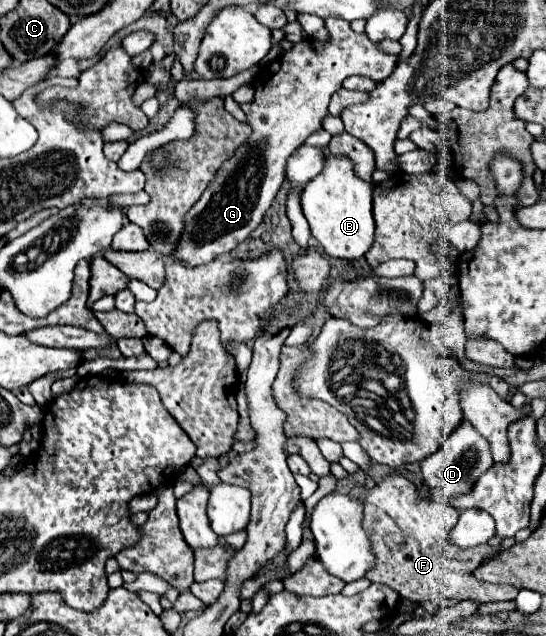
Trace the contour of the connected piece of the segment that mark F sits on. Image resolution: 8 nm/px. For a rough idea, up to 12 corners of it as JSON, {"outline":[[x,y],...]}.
{"outline":[[386,477],[364,497],[378,563],[400,597],[514,601],[476,581],[502,547],[452,543],[460,511]]}

